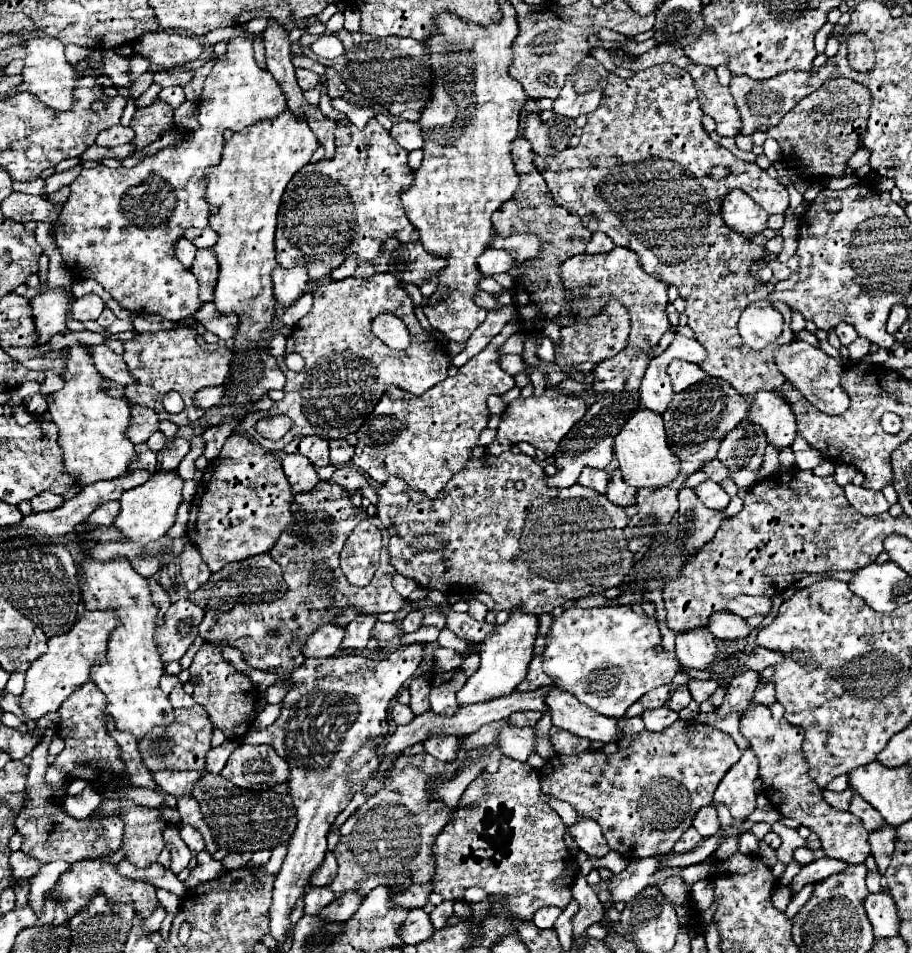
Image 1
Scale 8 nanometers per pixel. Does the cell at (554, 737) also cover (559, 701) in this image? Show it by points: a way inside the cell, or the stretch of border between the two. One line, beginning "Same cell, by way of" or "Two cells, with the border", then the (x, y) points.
Two cells, with the border (553, 726), (561, 731), (568, 731), (571, 735), (578, 738), (592, 742)

